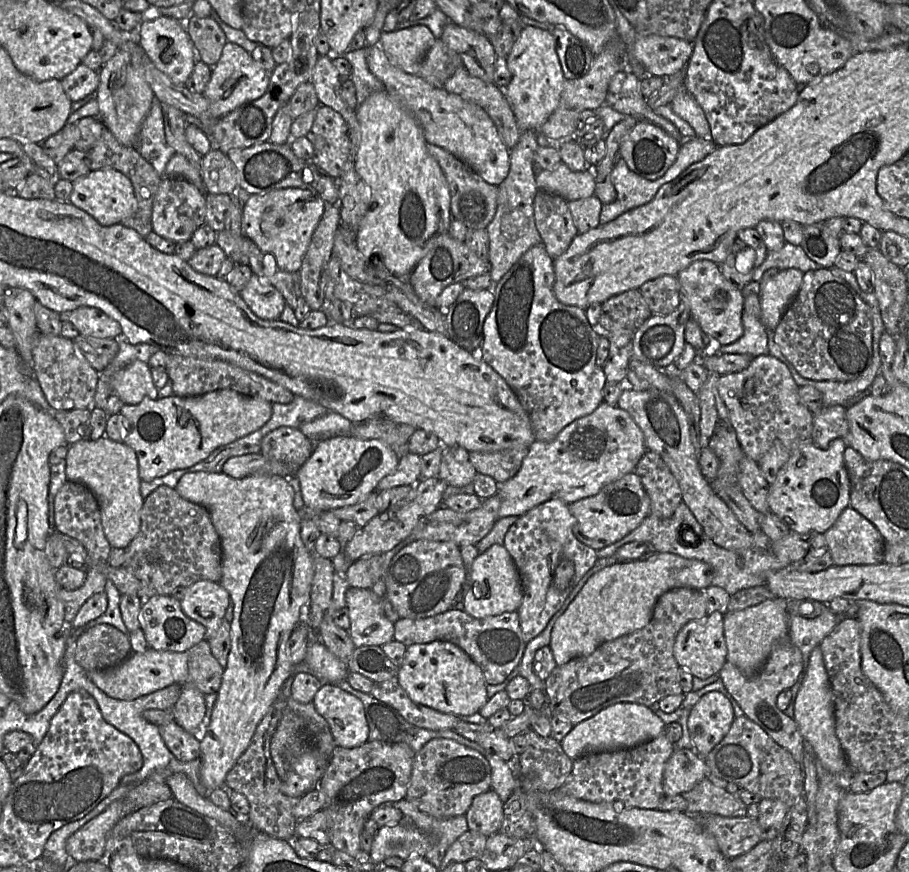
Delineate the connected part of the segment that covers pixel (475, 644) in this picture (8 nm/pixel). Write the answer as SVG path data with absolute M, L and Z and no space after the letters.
M457 608L427 618L400 618L394 623L394 640L407 647L434 641L453 643L480 667L488 685L500 684L507 678L519 665L526 646L520 629L518 611L477 619Z

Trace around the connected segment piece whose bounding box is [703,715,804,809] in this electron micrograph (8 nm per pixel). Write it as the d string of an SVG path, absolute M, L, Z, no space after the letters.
M745 715L735 717L727 735L703 759L708 774L732 782L762 799L781 800L789 809L803 795L802 765Z

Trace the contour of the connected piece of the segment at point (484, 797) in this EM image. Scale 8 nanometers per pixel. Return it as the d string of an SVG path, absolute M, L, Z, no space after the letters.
M492 789L477 795L465 814L469 829L487 837L498 833L504 819L503 805Z

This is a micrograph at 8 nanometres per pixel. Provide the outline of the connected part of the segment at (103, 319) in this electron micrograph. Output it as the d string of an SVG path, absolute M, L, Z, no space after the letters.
M81 306L68 315L59 315L61 322L68 320L84 336L114 339L122 333L119 323L98 308Z

